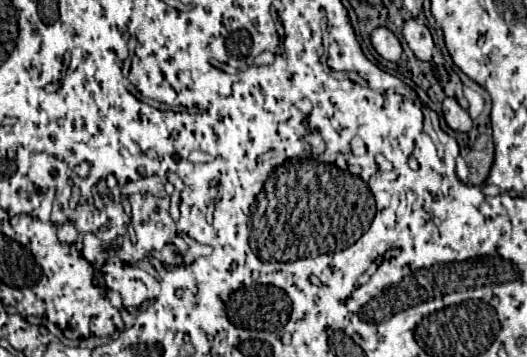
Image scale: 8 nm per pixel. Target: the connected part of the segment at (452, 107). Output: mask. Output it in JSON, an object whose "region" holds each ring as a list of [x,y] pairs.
{"region":[[[446,98],[442,102],[442,112],[444,112],[444,120],[452,130],[460,130],[460,132],[468,132],[472,128],[472,118],[468,116],[466,110],[460,108],[460,104],[456,102],[456,98]]]}

